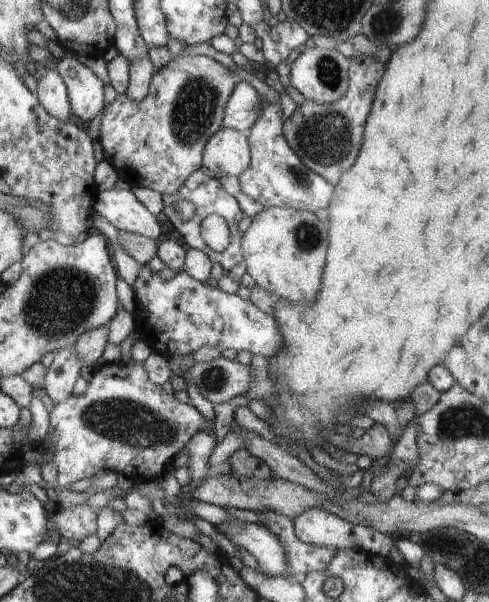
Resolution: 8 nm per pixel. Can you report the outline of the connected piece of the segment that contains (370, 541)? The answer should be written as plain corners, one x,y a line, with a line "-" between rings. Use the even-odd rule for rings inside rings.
311,507
311,509
303,511
301,515
297,515
292,520
292,523
295,534
302,543
337,550
359,548
365,552
389,558
392,548
390,535
361,525
353,525
353,523
349,523
349,521
345,521
345,519
341,519
341,517
325,511
325,509

